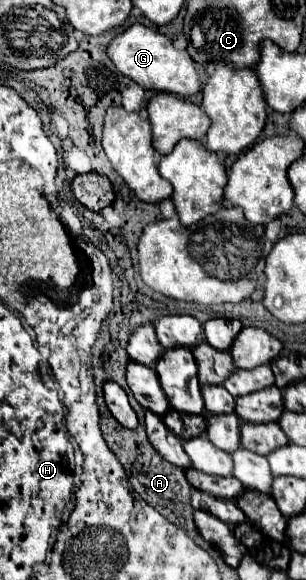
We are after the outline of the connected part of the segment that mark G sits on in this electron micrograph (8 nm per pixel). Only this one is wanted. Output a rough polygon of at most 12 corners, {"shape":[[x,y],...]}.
{"shape":[[141,23],[107,55],[143,89],[193,97],[201,89],[187,49]]}

